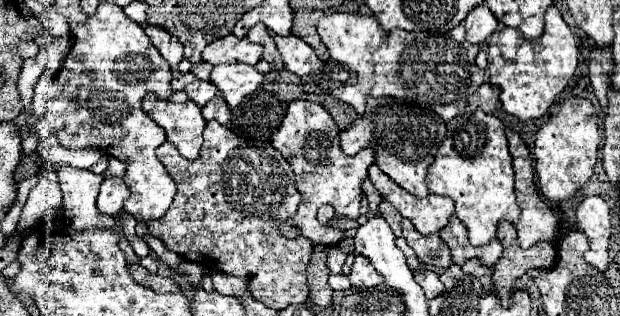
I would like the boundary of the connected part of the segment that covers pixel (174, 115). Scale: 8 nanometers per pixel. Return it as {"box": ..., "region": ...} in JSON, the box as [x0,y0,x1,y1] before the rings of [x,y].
{"box":[142,96,204,160],"region":[[[146,96],[142,100],[142,110],[166,132],[166,140],[172,142],[180,154],[188,160],[196,160],[202,148],[204,118],[200,106],[192,100],[184,104],[172,104],[168,100],[158,100],[156,96]]]}

